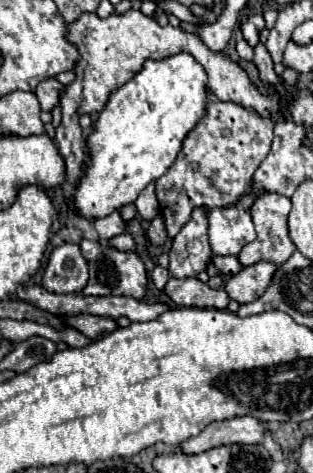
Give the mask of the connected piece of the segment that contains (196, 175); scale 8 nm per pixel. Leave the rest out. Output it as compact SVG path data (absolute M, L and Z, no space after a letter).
M207 102L203 118L183 140L183 148L169 170L155 182L159 210L173 240L193 214L193 208L227 208L251 192L253 172L269 154L273 122L235 102Z

